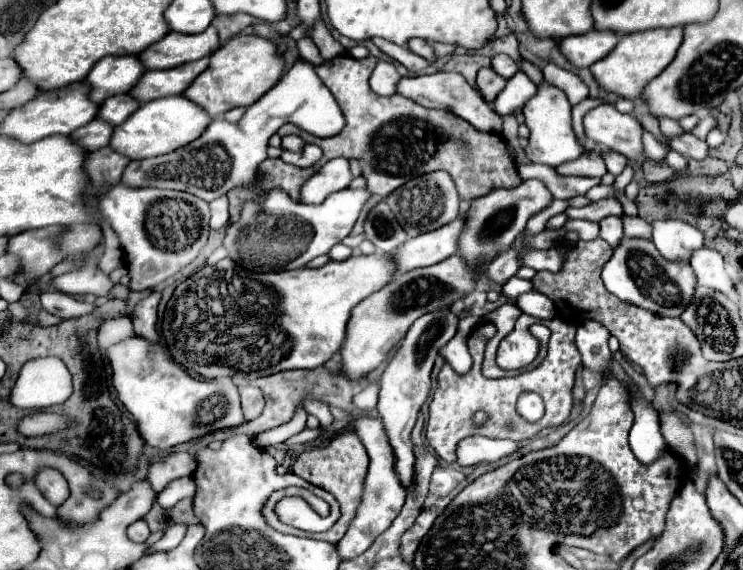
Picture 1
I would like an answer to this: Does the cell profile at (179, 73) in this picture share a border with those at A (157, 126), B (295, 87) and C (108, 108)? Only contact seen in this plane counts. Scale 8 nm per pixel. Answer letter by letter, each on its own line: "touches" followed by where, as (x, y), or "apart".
A: touches (161, 97)
B: apart
C: touches (133, 98)

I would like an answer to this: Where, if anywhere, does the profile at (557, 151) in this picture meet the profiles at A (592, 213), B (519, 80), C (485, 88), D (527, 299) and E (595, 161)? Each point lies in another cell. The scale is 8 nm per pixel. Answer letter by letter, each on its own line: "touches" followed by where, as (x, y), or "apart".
A: apart
B: touches (529, 98)
C: apart
D: apart
E: touches (571, 161)

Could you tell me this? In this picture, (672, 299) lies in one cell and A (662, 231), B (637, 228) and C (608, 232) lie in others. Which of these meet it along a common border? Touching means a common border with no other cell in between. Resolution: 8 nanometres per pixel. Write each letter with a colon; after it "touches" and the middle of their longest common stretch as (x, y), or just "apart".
A: touches (663, 256)
B: touches (637, 237)
C: touches (619, 242)

